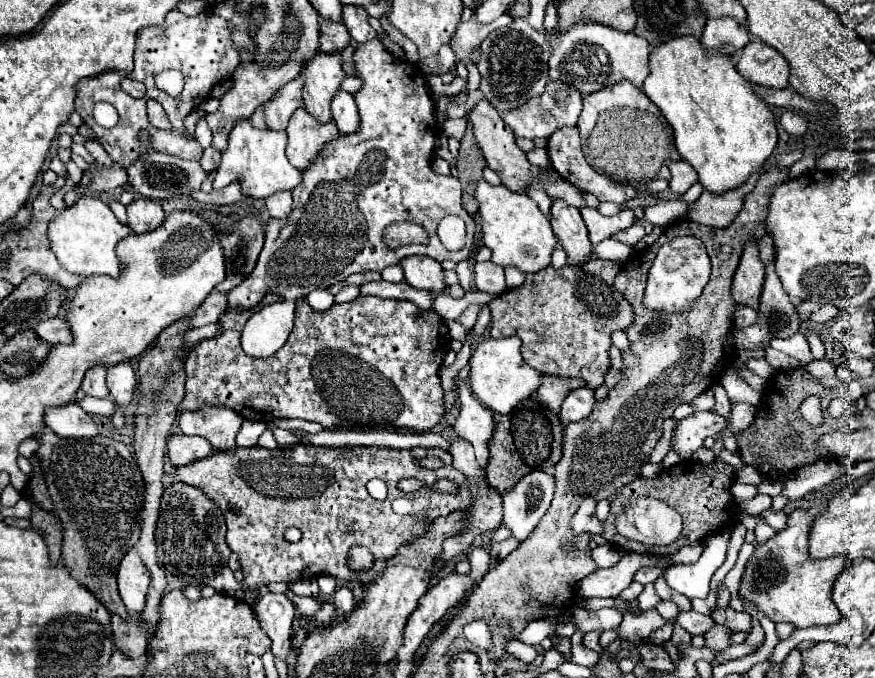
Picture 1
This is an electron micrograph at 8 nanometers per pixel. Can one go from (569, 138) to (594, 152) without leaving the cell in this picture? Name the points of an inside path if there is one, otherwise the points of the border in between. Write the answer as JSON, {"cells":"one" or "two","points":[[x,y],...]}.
{"cells":"two","points":[[577,126],[577,129],[580,131],[582,152],[587,163],[597,173],[608,175],[615,181],[620,181],[637,188]]}

